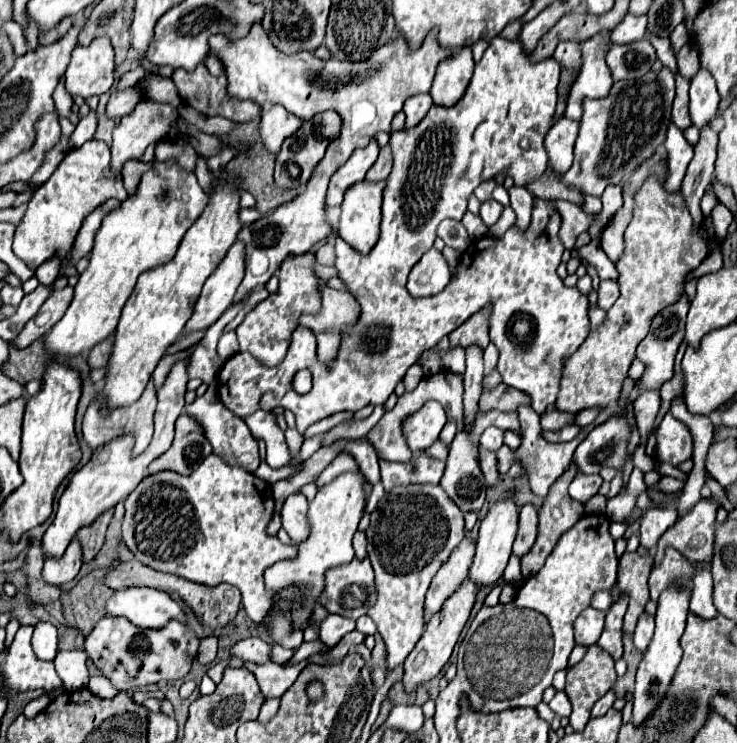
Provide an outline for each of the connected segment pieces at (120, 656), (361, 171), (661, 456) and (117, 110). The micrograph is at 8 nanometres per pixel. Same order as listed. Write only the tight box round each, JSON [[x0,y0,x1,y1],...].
[[85,617,199,704],[327,137,381,207],[655,413,693,465],[105,87,141,119]]

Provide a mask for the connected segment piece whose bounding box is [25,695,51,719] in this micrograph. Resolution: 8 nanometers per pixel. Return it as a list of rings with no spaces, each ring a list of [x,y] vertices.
[[[41,695],[41,697],[37,697],[37,699],[33,699],[33,701],[29,701],[27,703],[27,707],[25,707],[25,717],[29,717],[29,719],[33,719],[33,717],[37,717],[47,705],[49,705],[49,695]]]

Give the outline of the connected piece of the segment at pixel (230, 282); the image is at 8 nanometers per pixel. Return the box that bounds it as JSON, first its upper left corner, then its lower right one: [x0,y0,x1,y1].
[183,241,243,333]

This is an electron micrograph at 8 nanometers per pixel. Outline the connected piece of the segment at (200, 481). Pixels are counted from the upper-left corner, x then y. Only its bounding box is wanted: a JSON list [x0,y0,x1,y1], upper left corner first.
[123,453,295,623]

